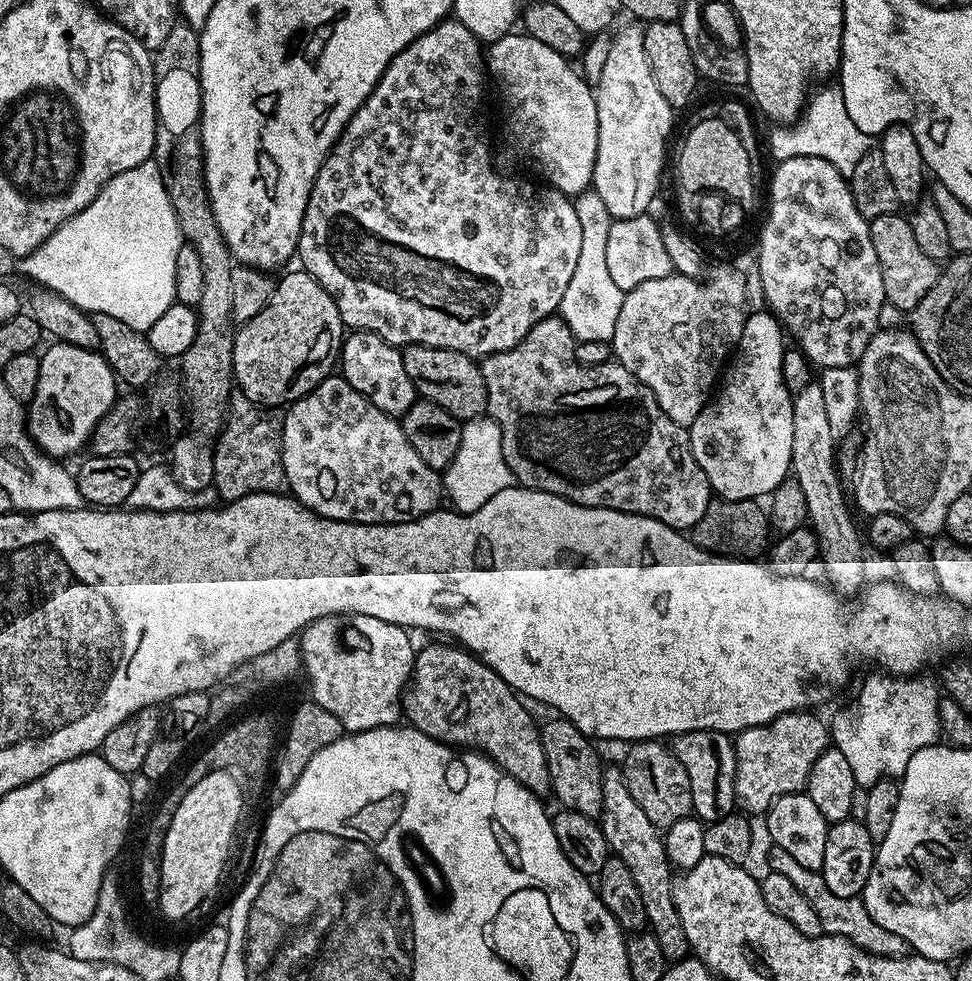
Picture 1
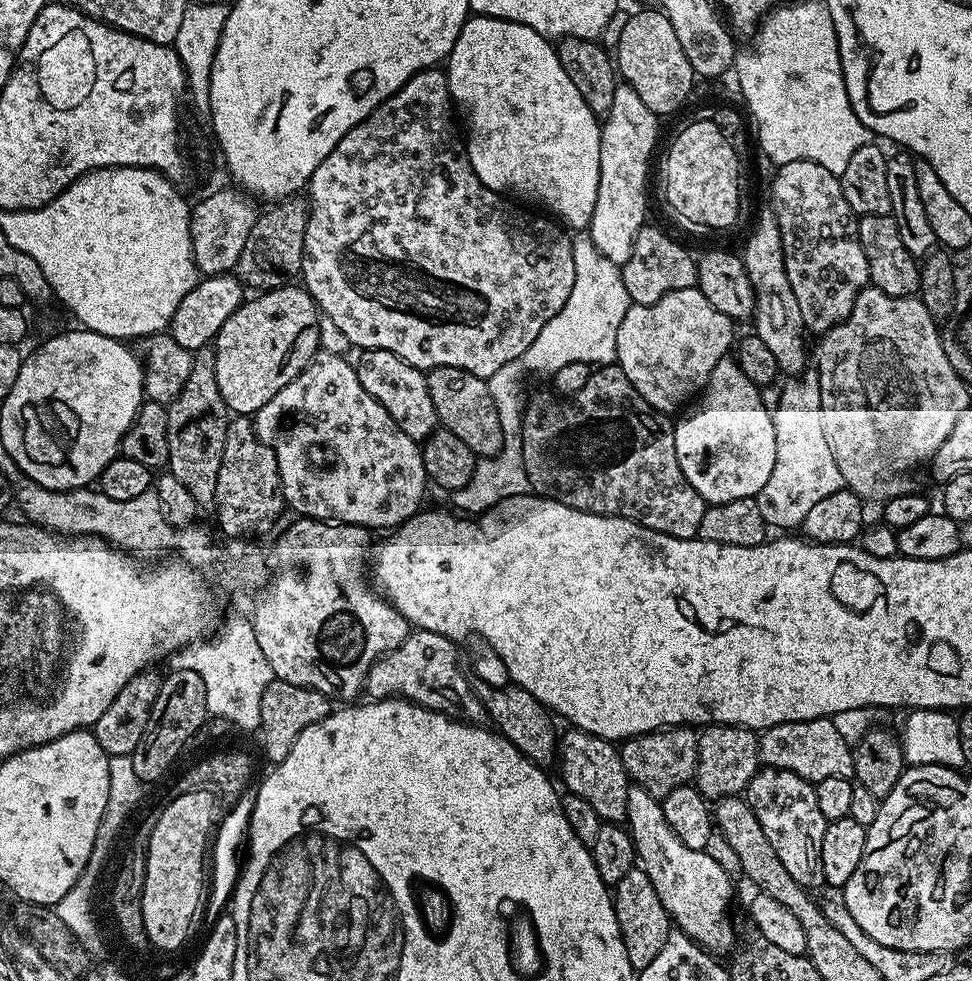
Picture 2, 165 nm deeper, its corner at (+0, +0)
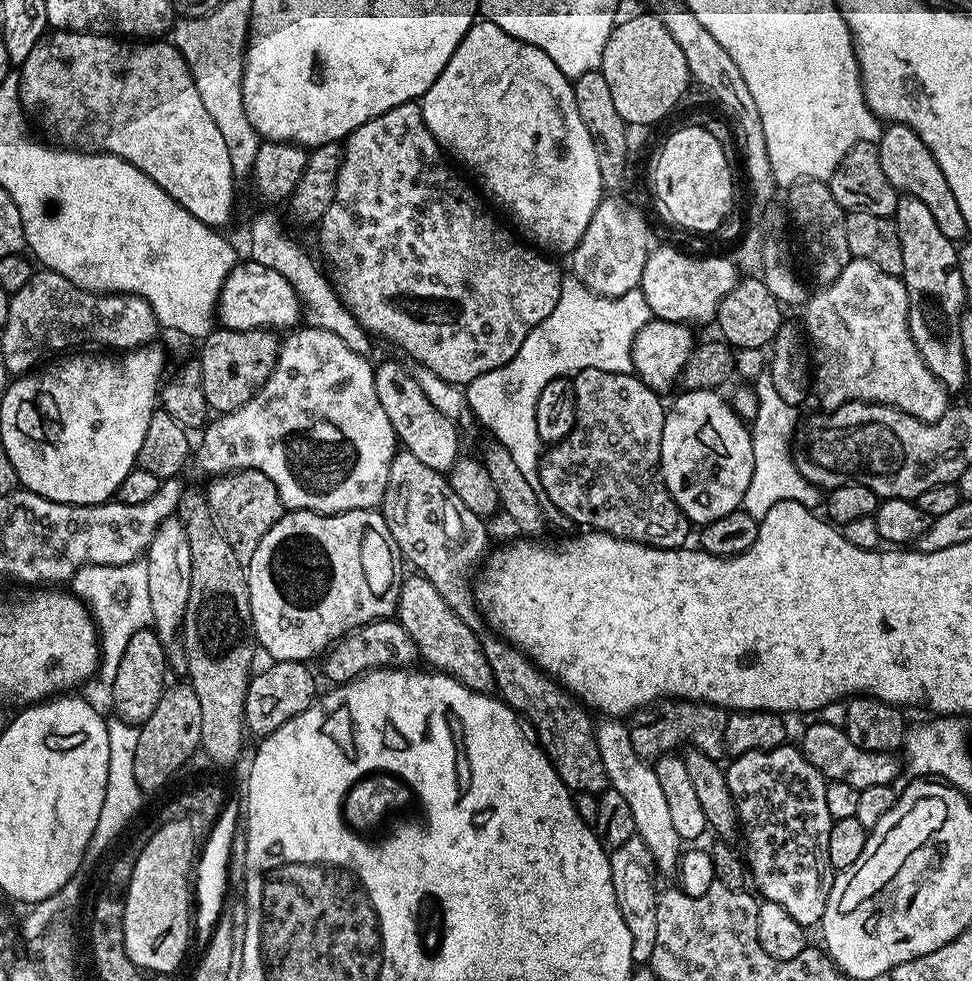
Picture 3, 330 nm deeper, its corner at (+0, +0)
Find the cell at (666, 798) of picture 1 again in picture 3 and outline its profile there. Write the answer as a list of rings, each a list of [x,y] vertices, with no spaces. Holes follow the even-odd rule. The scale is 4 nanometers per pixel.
[[[669,698],[633,712],[630,717],[630,742],[643,760],[655,761],[656,757],[675,753],[685,746],[697,748],[711,760],[723,761],[726,753],[726,722],[729,713],[725,709],[706,704],[703,700],[678,700]]]

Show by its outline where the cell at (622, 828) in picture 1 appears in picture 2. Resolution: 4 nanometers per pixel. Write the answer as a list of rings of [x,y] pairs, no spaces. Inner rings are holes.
[[[573,727],[572,732],[568,732],[559,737],[558,740],[558,765],[560,764],[560,776],[564,779],[564,788],[567,791],[578,794],[578,798],[586,798],[594,810],[598,810],[601,821],[620,822],[628,814],[628,790],[630,781],[626,774],[626,766],[622,766],[620,749],[613,741],[603,740],[600,736],[595,736],[589,732],[583,732],[581,728]]]

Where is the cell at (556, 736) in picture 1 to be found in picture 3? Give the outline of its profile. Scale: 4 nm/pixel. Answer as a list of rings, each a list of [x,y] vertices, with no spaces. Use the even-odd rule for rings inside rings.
[[[412,574],[409,580],[407,577],[401,583],[395,619],[400,621],[406,634],[410,634],[416,644],[419,659],[425,660],[429,669],[445,672],[450,678],[475,692],[491,693],[495,689],[494,674],[490,670],[490,662],[486,662],[477,629],[466,626],[466,622],[462,622],[462,618],[458,618],[454,610],[450,610],[442,594],[434,590],[426,577]]]

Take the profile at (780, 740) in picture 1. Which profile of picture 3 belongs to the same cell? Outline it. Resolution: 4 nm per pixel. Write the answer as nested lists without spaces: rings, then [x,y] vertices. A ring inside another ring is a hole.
[[[821,720],[814,721],[802,736],[800,749],[811,764],[823,773],[829,781],[845,780],[848,785],[862,790],[869,786],[893,785],[902,770],[896,756],[891,752],[866,751],[862,747],[854,746],[847,732],[843,728],[830,726]]]

